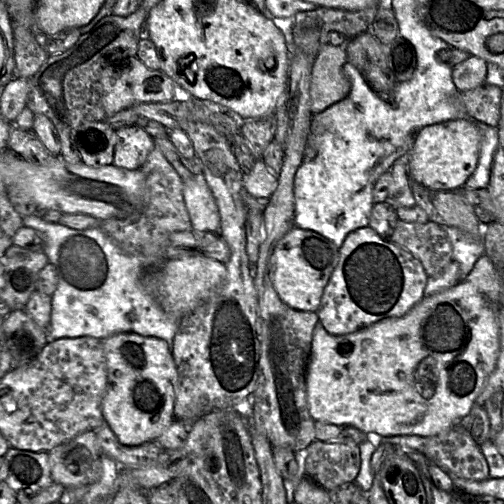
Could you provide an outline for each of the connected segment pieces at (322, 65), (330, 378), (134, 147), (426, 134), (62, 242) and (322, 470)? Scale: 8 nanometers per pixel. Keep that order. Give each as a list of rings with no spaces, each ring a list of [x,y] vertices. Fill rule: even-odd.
[[[324,45],[315,60],[310,83],[312,114],[317,114],[346,98],[351,82],[343,71],[347,62],[344,46]]]
[[[483,253],[466,279],[445,291],[423,297],[401,317],[386,318],[358,331],[344,335],[328,333],[319,321],[313,333],[306,374],[307,400],[312,418],[315,421],[337,426],[352,426],[366,434],[374,433],[381,436],[418,435],[429,437],[446,432],[452,426],[459,424],[470,413],[476,398],[494,370],[499,357],[500,327],[497,304],[501,293],[501,276],[502,273],[495,268],[491,260]]]
[[[139,126],[116,130],[117,142],[113,164],[128,170],[141,169],[155,146],[154,139]]]
[[[469,118],[425,126],[415,134],[407,156],[411,176],[431,193],[459,190],[477,167],[480,144],[480,128]]]
[[[36,214],[22,217],[23,226],[30,227],[41,236],[43,252],[57,271],[58,284],[52,295],[50,325],[47,342],[60,338],[95,337],[106,339],[118,333],[135,333],[164,340],[173,350],[173,339],[180,321],[166,313],[155,298],[150,284],[145,280],[144,260],[124,252],[101,230],[101,225],[85,230],[75,230],[60,223],[42,220]]]
[[[315,440],[308,447],[306,475],[329,492],[340,485],[356,480],[361,469],[361,451],[354,442],[322,442]]]

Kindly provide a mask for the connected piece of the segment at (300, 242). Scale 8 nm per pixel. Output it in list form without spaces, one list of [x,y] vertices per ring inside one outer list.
[[[294,225],[277,243],[270,259],[271,280],[280,299],[293,309],[317,312],[338,258],[339,248],[331,240]]]

